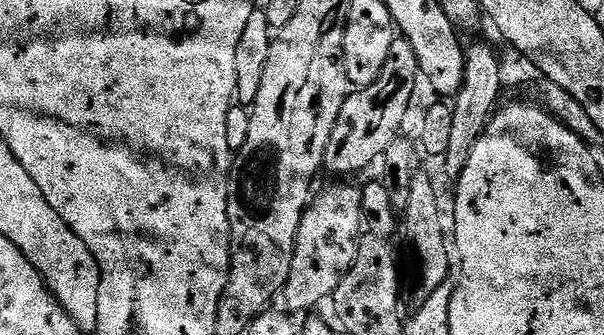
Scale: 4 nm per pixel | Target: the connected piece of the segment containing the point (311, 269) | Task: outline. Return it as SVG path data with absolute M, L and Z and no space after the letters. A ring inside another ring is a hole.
M331 185L308 205L297 231L293 265L281 292L282 308L288 314L303 313L326 302L335 292L343 274L353 267L364 232L361 219L362 188L355 185Z

